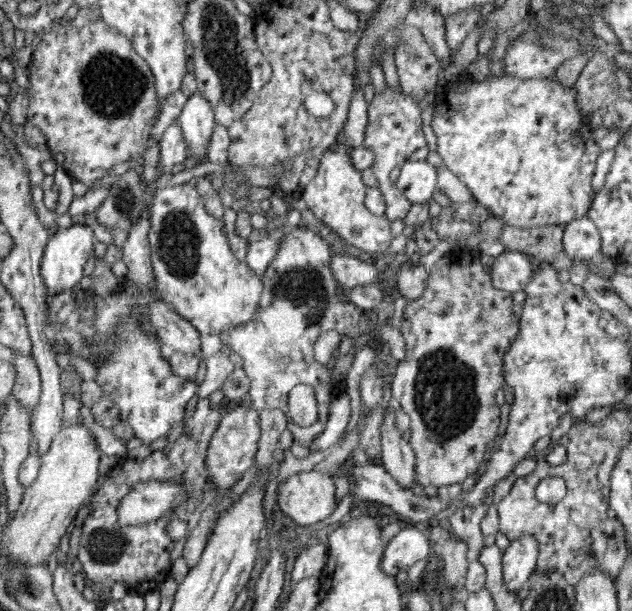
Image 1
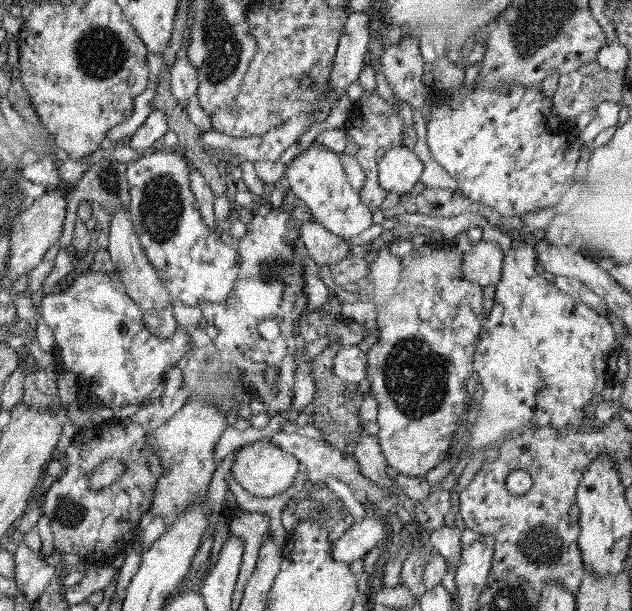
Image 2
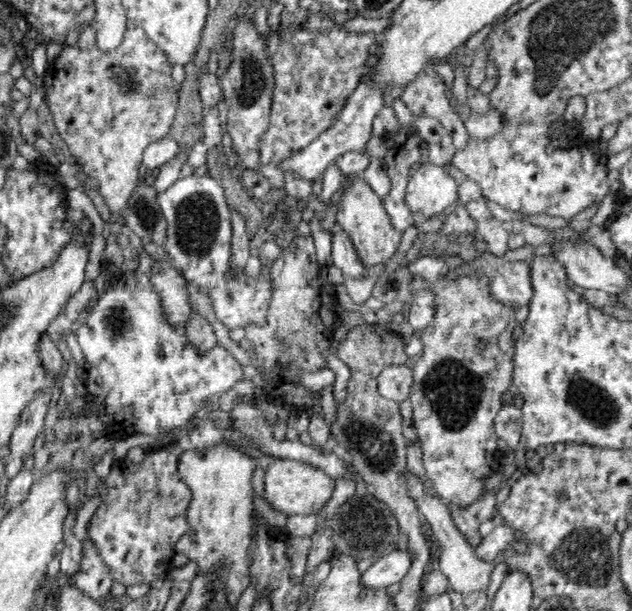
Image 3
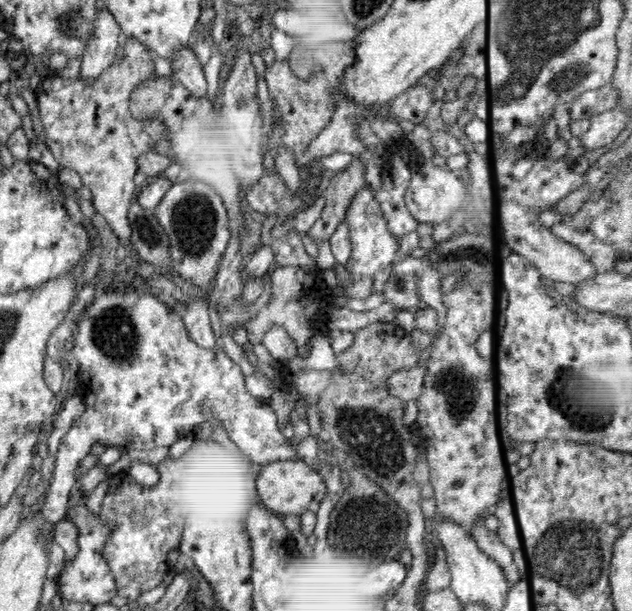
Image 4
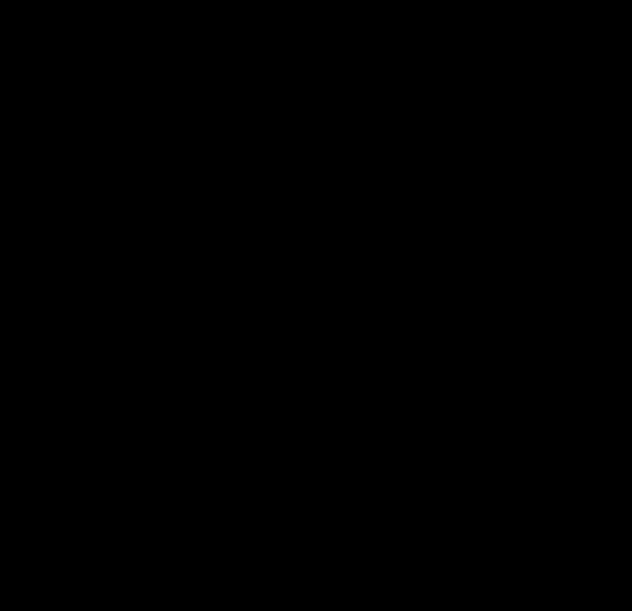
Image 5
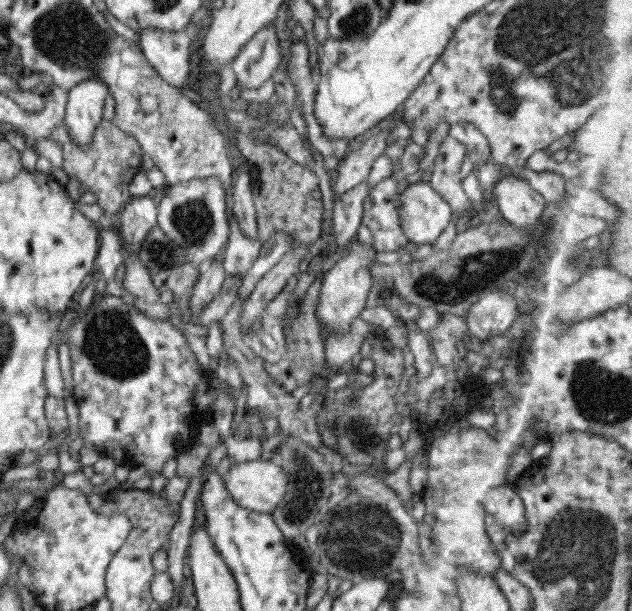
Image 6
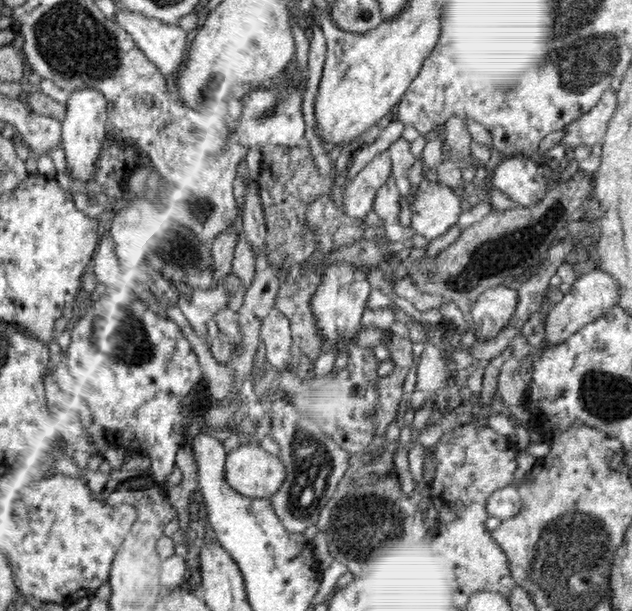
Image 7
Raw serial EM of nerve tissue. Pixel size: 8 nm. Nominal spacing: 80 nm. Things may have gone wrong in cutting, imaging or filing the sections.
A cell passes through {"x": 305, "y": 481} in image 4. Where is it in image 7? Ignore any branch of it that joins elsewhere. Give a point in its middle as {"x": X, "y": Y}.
{"x": 250, "y": 470}

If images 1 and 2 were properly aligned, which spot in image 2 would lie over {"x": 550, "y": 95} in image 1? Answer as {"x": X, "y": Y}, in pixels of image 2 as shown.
{"x": 536, "y": 86}

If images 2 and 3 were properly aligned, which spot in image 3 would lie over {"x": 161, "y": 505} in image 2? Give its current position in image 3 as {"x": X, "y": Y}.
{"x": 202, "y": 529}

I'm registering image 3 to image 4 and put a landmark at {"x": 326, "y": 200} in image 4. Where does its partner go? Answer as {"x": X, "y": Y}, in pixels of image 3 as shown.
{"x": 330, "y": 198}

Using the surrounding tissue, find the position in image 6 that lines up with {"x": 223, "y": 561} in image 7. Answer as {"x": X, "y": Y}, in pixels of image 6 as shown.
{"x": 218, "y": 572}

